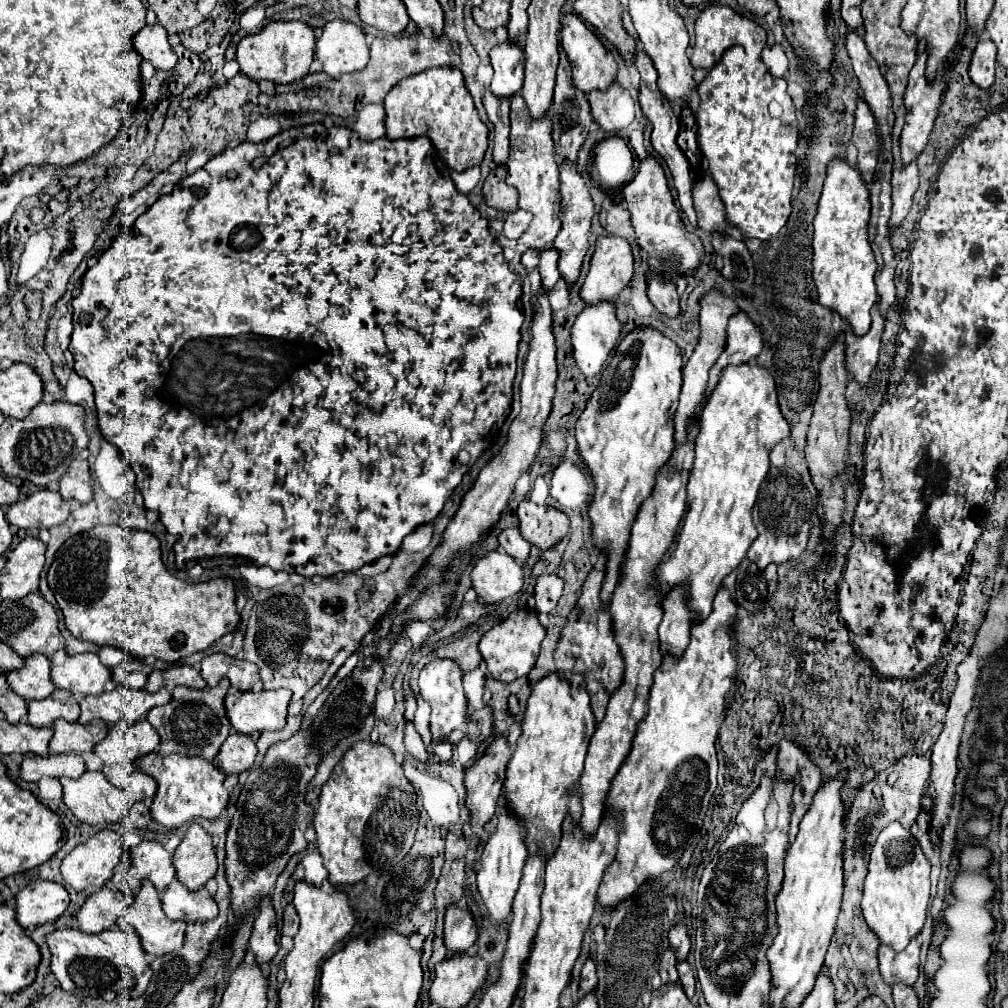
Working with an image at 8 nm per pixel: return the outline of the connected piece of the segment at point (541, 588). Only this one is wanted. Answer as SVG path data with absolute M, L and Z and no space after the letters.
M541 574L535 584L535 600L537 600L535 610L541 614L549 614L557 606L561 592L563 580L557 574Z

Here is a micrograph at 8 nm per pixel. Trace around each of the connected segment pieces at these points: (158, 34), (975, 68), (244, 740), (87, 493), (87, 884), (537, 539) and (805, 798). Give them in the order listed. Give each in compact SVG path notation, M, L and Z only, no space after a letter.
M161 24L145 26L139 30L135 36L135 50L157 70L171 70L177 64L177 56L167 38L167 30Z
M991 40L977 42L977 48L971 58L969 76L979 88L989 88L995 80L995 44Z
M231 732L231 736L221 746L213 764L221 768L225 774L241 774L251 768L257 756L257 746L251 736Z
M73 460L69 470L59 480L59 494L63 498L73 498L77 502L91 502L93 486L91 486L91 472L87 460Z
M101 830L63 858L61 876L75 890L101 888L113 878L122 854L121 836L113 830Z
M523 500L517 508L517 516L523 538L541 550L555 546L569 534L567 514L553 506L539 506L531 500Z
M783 738L779 742L777 772L781 772L781 776L793 776L793 780L797 780L797 792L793 792L795 810L793 810L791 834L789 834L789 838L793 840L803 814L811 806L813 794L821 786L821 770L819 770L819 766L815 766L815 762L811 760L805 746L797 744L791 738Z

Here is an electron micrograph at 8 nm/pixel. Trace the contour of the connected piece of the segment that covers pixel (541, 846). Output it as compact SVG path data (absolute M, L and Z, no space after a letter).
M551 672L533 686L521 722L523 732L505 776L505 798L513 812L525 820L529 830L527 848L531 854L541 852L545 858L553 856L561 840L561 824L567 812L575 822L581 820L581 806L575 804L575 800L581 798L571 794L571 788L583 776L583 762L595 726L597 722L583 674Z

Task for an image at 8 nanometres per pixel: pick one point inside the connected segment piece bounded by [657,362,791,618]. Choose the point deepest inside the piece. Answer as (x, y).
(742, 421)

